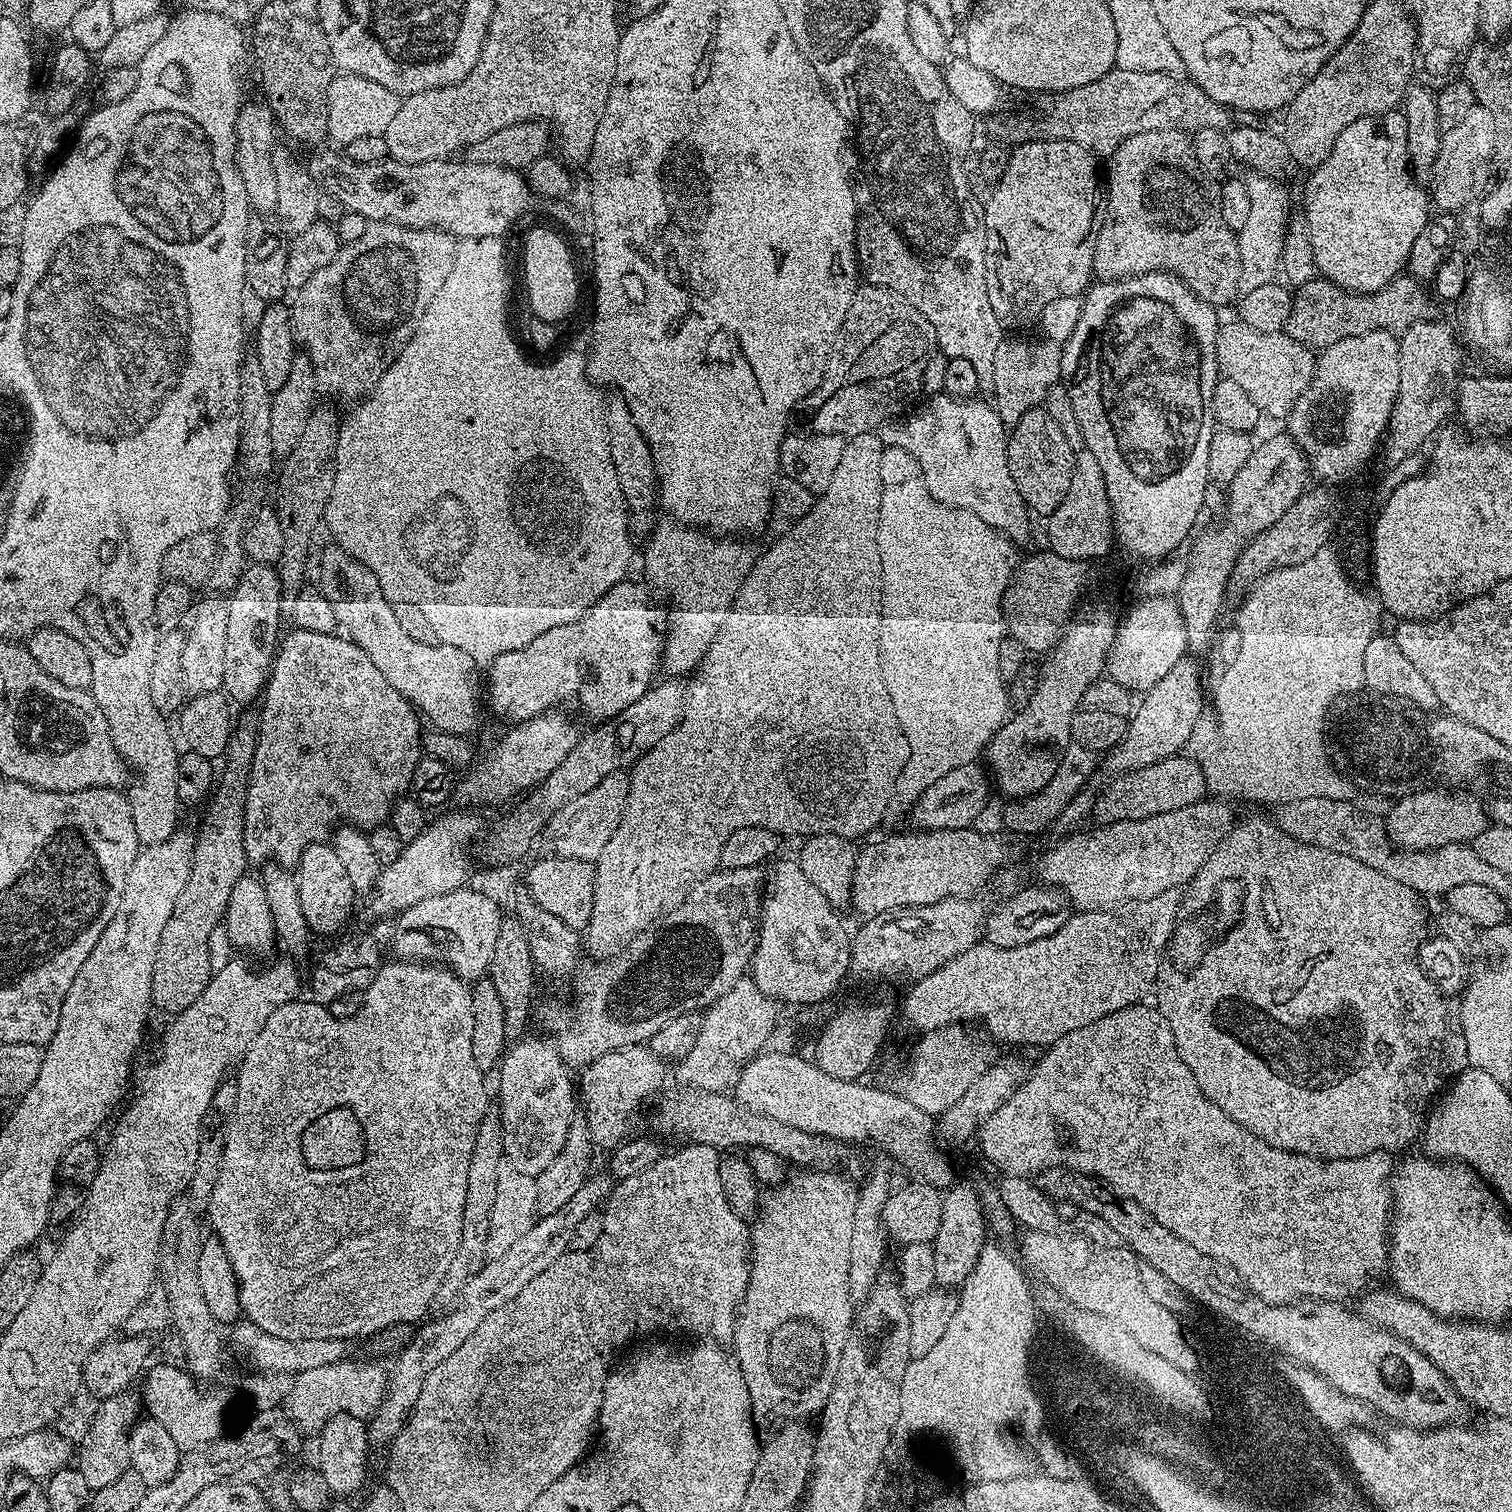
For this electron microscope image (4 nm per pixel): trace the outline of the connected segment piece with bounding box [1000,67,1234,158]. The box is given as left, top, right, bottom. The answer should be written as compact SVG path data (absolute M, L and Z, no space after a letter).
M1114 67L1106 74L1102 74L1102 78L1098 78L1094 82L1086 82L1086 86L1078 86L1077 88L1070 89L1068 92L1040 94L1033 100L1036 101L1032 104L1032 116L1020 116L1012 125L1004 124L1001 126L1000 132L1005 136L1003 139L1009 145L1025 144L1027 140L1069 140L1100 158L1111 156L1114 150L1118 150L1118 146L1122 146L1122 142L1126 142L1126 138L1134 138L1134 134L1146 134L1154 130L1178 130L1179 132L1187 132L1189 134L1194 134L1198 130L1224 130L1227 129L1227 124L1231 125L1234 120L1233 113L1230 111L1228 105L1214 102L1214 98L1210 98L1210 94L1206 94L1206 90L1202 90L1202 86L1198 86L1191 78L1185 78L1183 75L1170 72L1155 72L1154 70L1122 70L1121 68Z

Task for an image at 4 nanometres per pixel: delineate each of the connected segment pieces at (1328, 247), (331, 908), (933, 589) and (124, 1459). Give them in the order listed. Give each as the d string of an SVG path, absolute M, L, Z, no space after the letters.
M1393 110L1383 112L1377 116L1367 116L1366 118L1358 118L1358 122L1350 122L1350 126L1346 126L1346 130L1342 130L1342 134L1338 134L1338 138L1334 142L1332 148L1327 149L1324 161L1316 168L1311 169L1308 180L1308 189L1304 192L1304 205L1302 211L1304 220L1308 223L1308 241L1312 247L1310 260L1316 263L1316 268L1323 279L1337 284L1339 288L1345 288L1348 292L1373 292L1382 286L1386 286L1391 280L1395 280L1397 276L1405 271L1408 263L1408 255L1410 254L1410 246L1414 246L1418 234L1422 234L1424 227L1428 225L1430 219L1430 196L1427 191L1424 192L1415 176L1412 175L1412 169L1408 163L1408 147L1406 146L1406 118L1403 111Z
M331 843L311 844L296 864L294 875L301 896L302 911L313 933L336 932L351 918L358 894L354 886L350 886L350 877L342 867L338 854L334 854Z
M923 479L905 482L900 486L885 487L882 494L882 506L880 507L880 521L878 522L878 546L880 547L880 557L882 558L882 586L884 587L884 603L880 606L880 661L882 662L882 682L886 682L886 694L890 694L890 702L894 702L894 714L898 714L898 722L902 726L902 730L906 734L906 742L908 743L908 761L900 775L900 781L896 783L896 791L894 793L895 803L898 805L911 805L926 790L926 786L930 786L938 778L942 778L942 774L950 774L950 770L954 770L958 766L966 766L973 763L977 759L976 755L983 753L989 742L994 738L994 734L1010 715L1010 701L1008 699L1008 686L1002 678L1002 669L998 667L998 654L1002 650L1002 642L1008 632L1008 621L1004 615L1004 595L1008 589L1008 584L1012 580L1014 571L1013 561L1008 561L1008 552L1004 549L1005 541L1002 539L1001 533L995 528L986 526L986 522L982 522L982 518L978 518L978 514L970 514L961 508L951 508L948 504L941 504L940 501L933 498L928 487L925 486Z
M129 1390L99 1401L95 1406L96 1413L80 1440L80 1461L78 1467L82 1478L86 1478L86 1486L92 1492L102 1490L102 1486L110 1486L110 1482L125 1472L128 1463L128 1433L132 1431L136 1421L142 1416L142 1400L135 1391Z

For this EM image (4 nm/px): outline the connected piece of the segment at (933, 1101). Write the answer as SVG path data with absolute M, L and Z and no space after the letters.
M948 1024L923 1033L913 1046L904 1069L892 1080L891 1087L896 1095L904 1096L906 1102L914 1102L918 1110L926 1110L933 1118L954 1106L954 1102L958 1102L958 1098L962 1098L962 1094L966 1094L966 1090L970 1090L970 1086L974 1086L994 1063L993 1045L987 1039L979 1040L966 1029L964 1024Z

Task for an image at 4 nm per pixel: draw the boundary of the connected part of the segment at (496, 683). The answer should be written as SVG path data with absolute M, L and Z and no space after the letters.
M632 578L622 579L613 588L606 590L606 594L602 598L598 598L598 602L594 602L594 606L590 606L586 610L586 614L582 614L582 618L578 618L566 626L554 626L554 630L546 630L546 634L538 634L538 638L534 638L534 642L526 642L526 646L522 646L518 650L506 650L506 654L498 654L498 658L487 665L488 676L486 672L486 696L487 699L488 696L492 699L493 710L498 715L512 720L508 722L523 722L535 716L540 716L543 712L550 712L559 709L561 706L568 706L564 704L568 704L573 700L592 719L592 722L603 722L622 714L622 710L626 710L626 706L638 702L638 698L642 698L642 694L646 694L648 689L652 687L654 683L652 675L655 674L656 668L658 672L661 667L664 655L664 638L668 631L668 621L670 619L665 605L663 603L661 603L662 605L655 604L648 597L649 589L645 588L640 584L635 584Z

